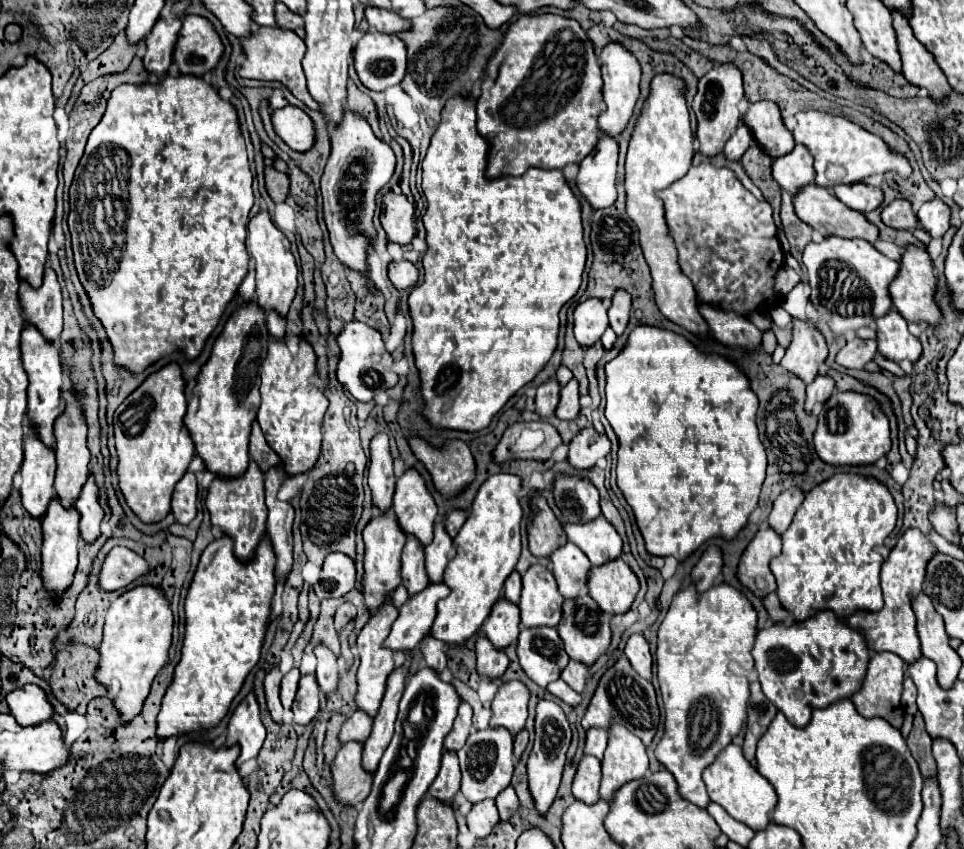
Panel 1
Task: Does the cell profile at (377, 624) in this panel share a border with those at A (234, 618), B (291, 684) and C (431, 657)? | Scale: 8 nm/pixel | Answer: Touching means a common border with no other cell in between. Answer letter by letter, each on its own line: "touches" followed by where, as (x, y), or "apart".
A: apart
B: apart
C: apart

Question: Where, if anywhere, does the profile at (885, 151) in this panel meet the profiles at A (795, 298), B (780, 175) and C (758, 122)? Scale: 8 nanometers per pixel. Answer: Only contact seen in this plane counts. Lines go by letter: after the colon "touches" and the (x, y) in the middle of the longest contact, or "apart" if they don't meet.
A: apart
B: touches (811, 158)
C: touches (793, 137)

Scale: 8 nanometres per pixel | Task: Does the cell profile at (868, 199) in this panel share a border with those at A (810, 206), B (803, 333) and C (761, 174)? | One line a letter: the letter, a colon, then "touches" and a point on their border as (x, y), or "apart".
A: touches (844, 203)
B: apart
C: apart

